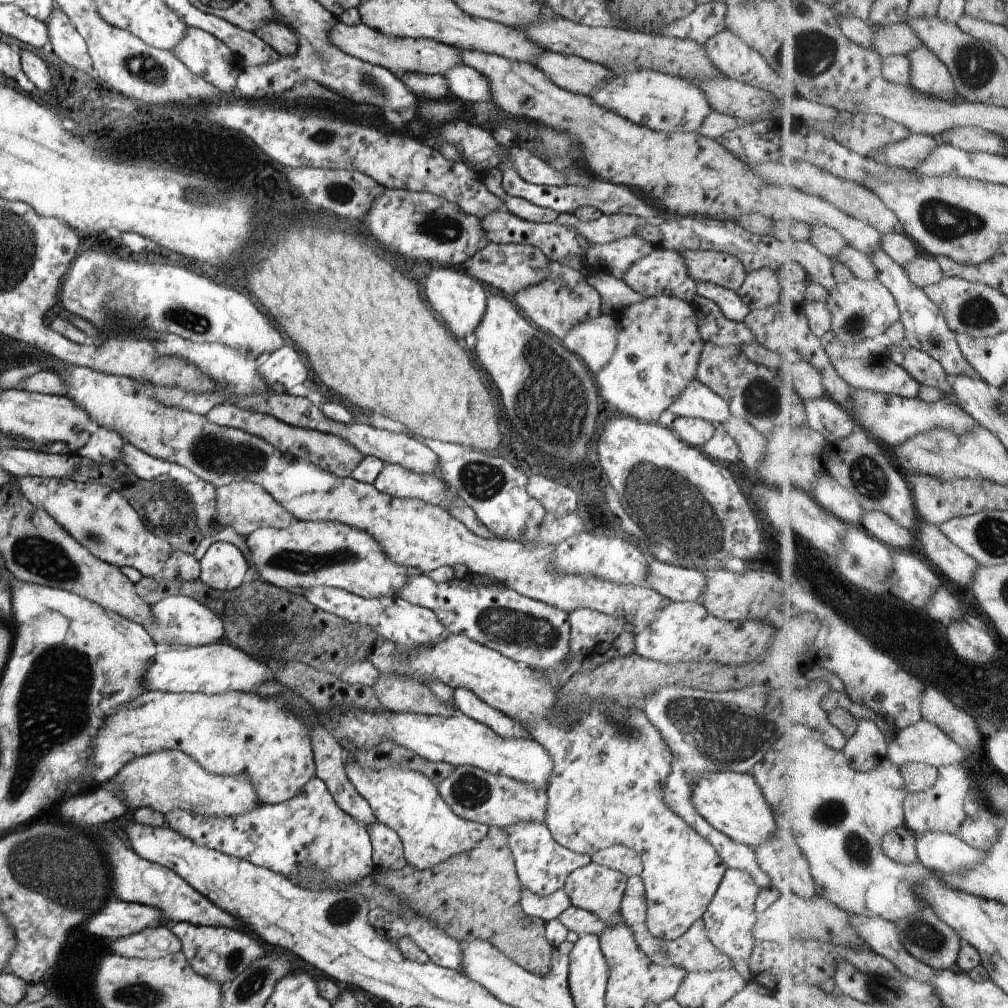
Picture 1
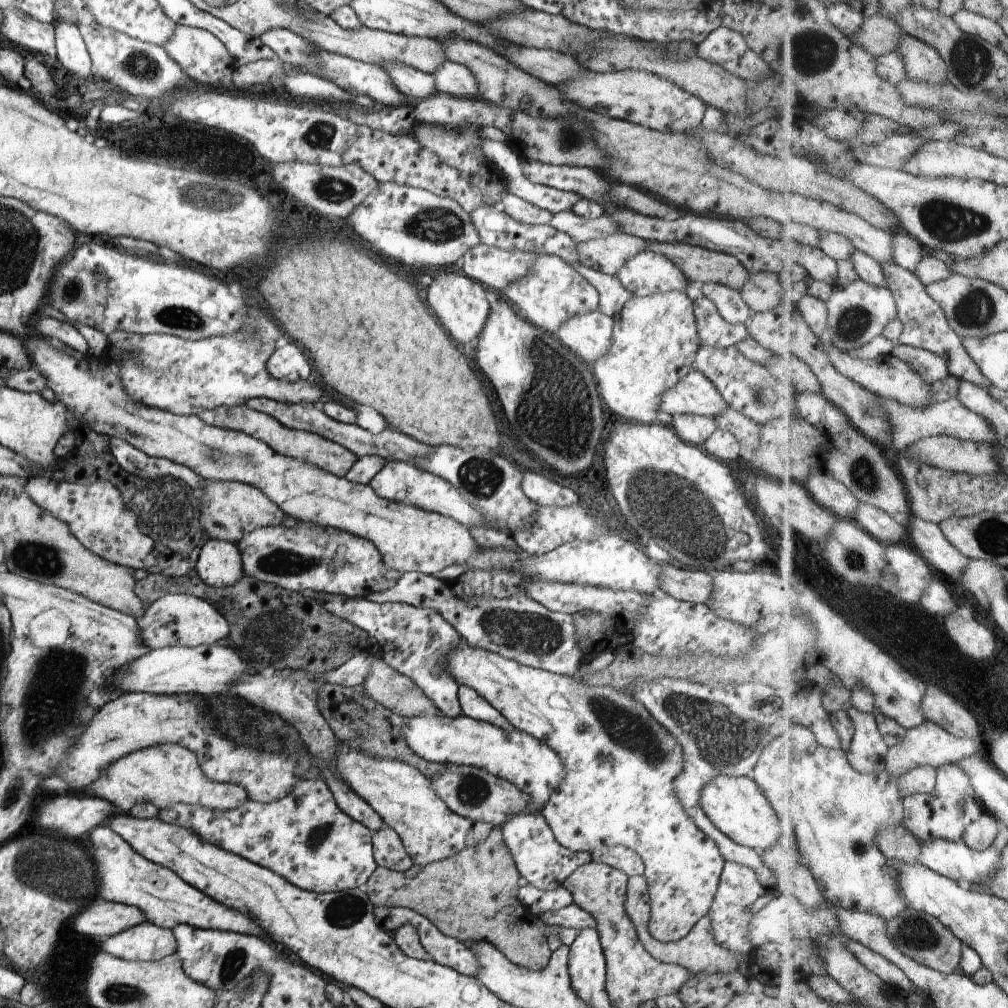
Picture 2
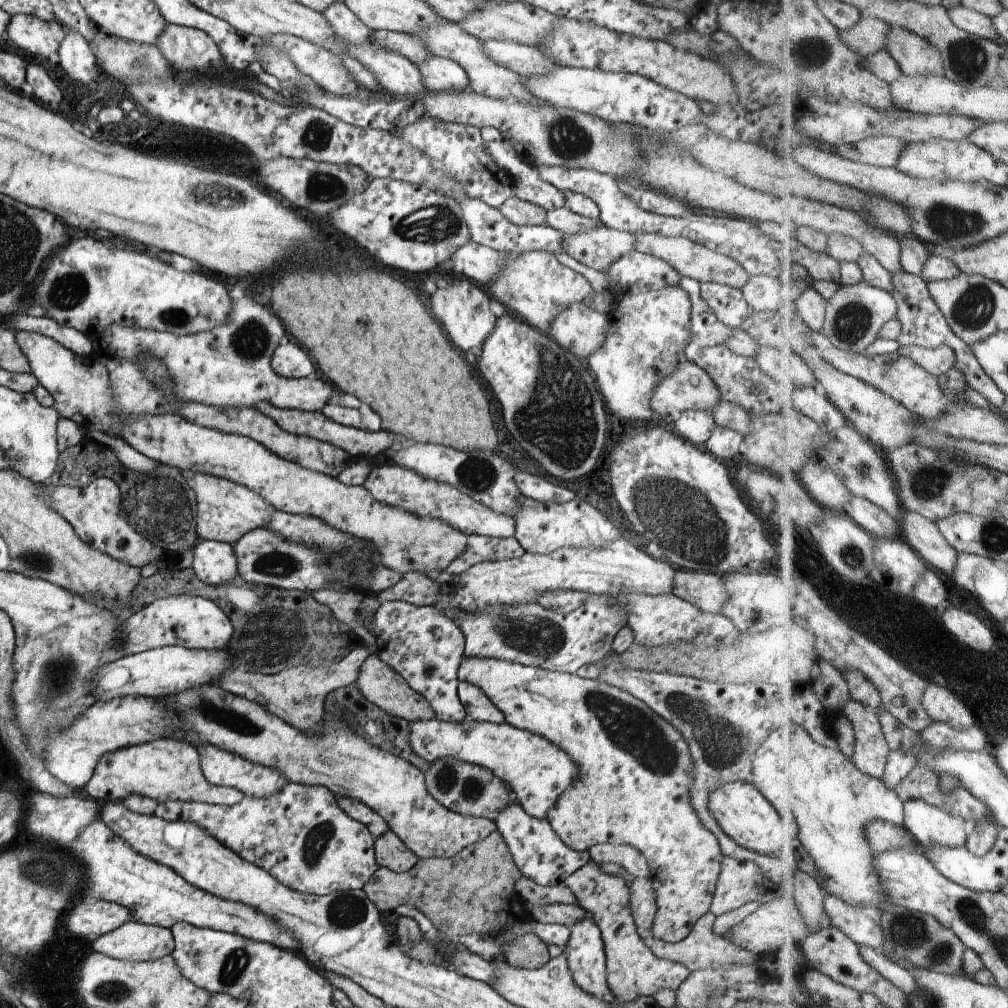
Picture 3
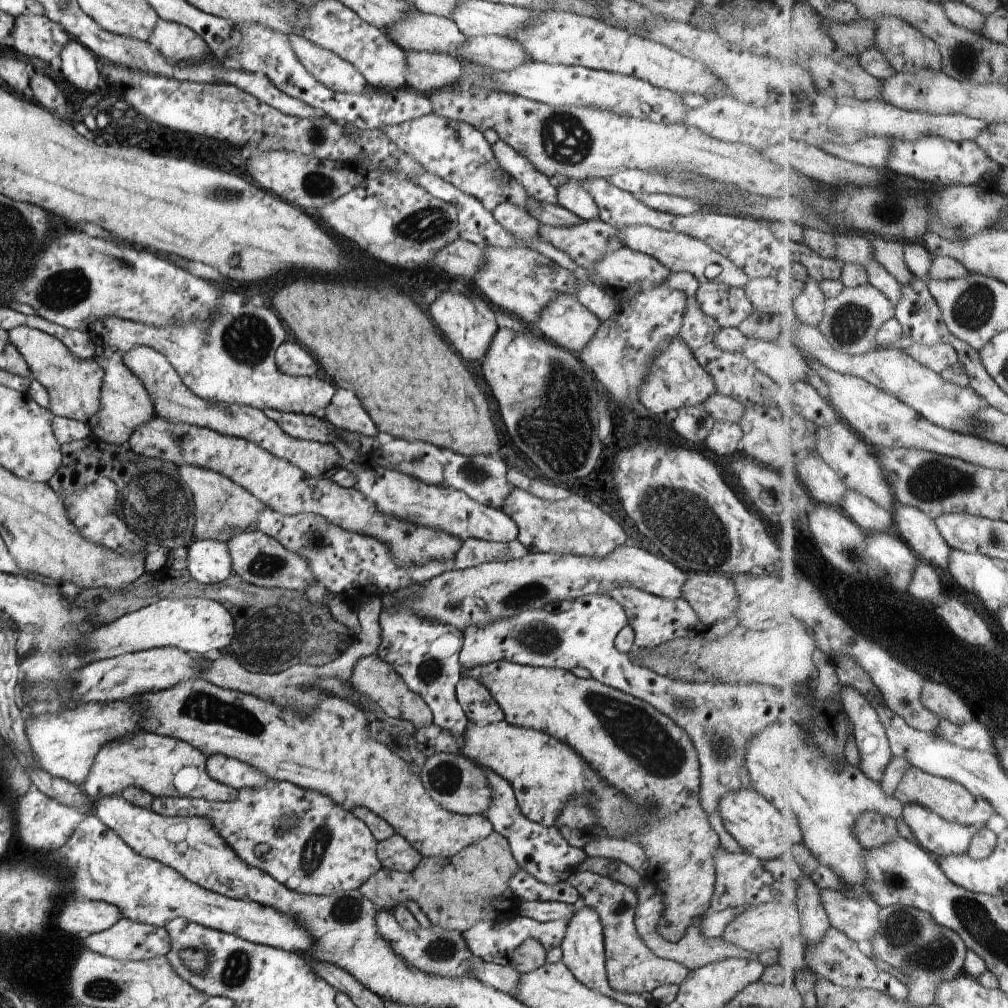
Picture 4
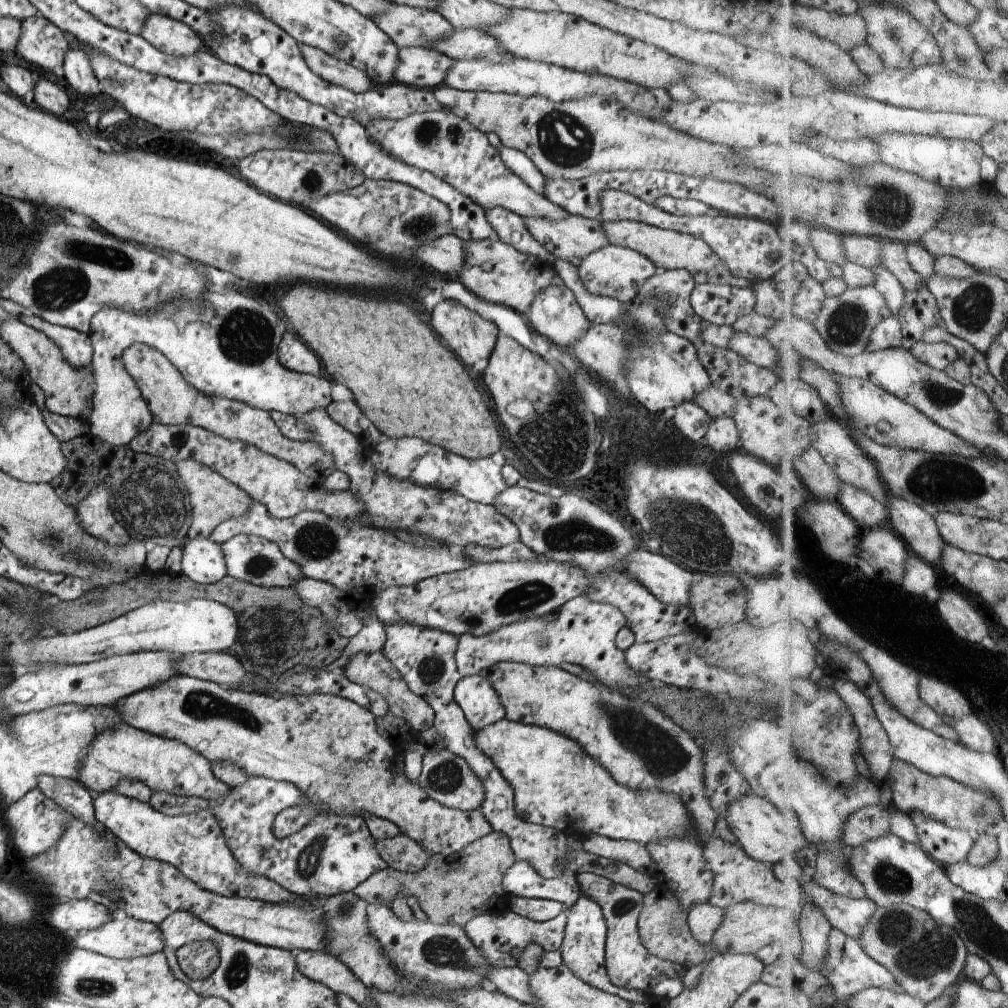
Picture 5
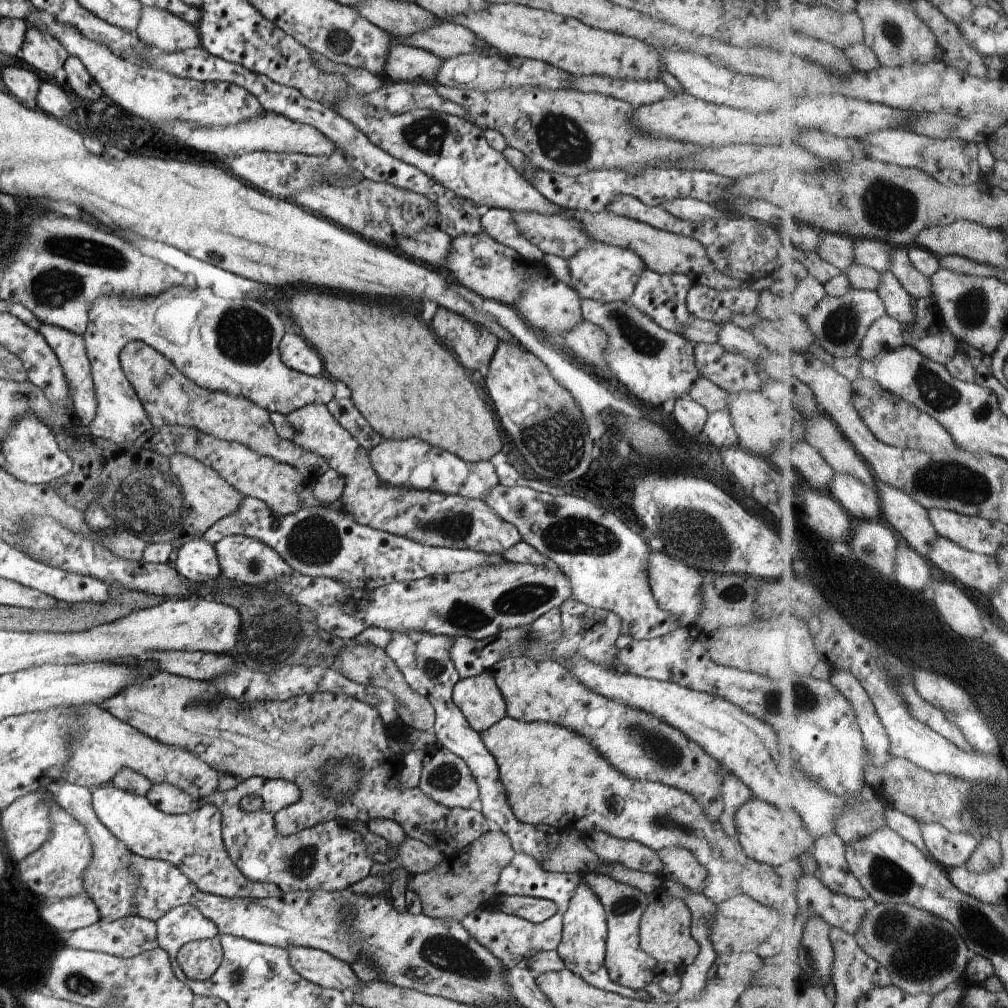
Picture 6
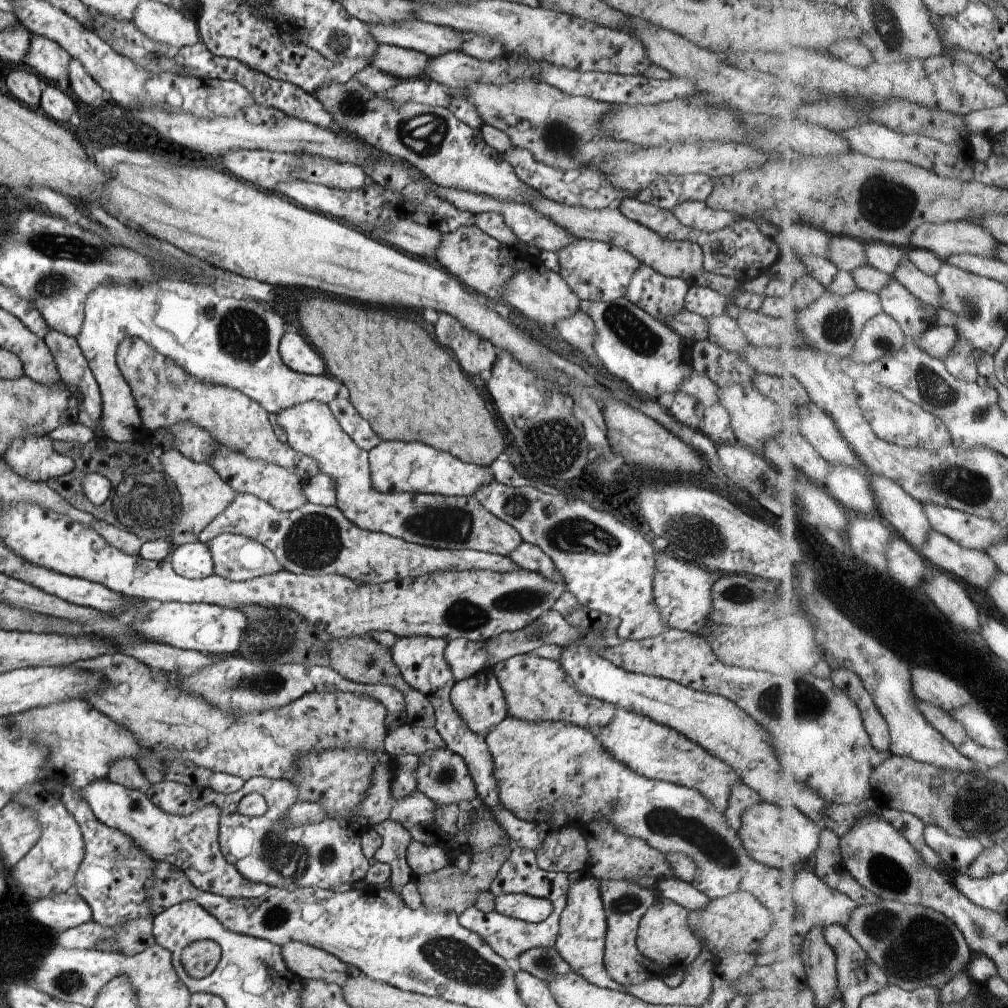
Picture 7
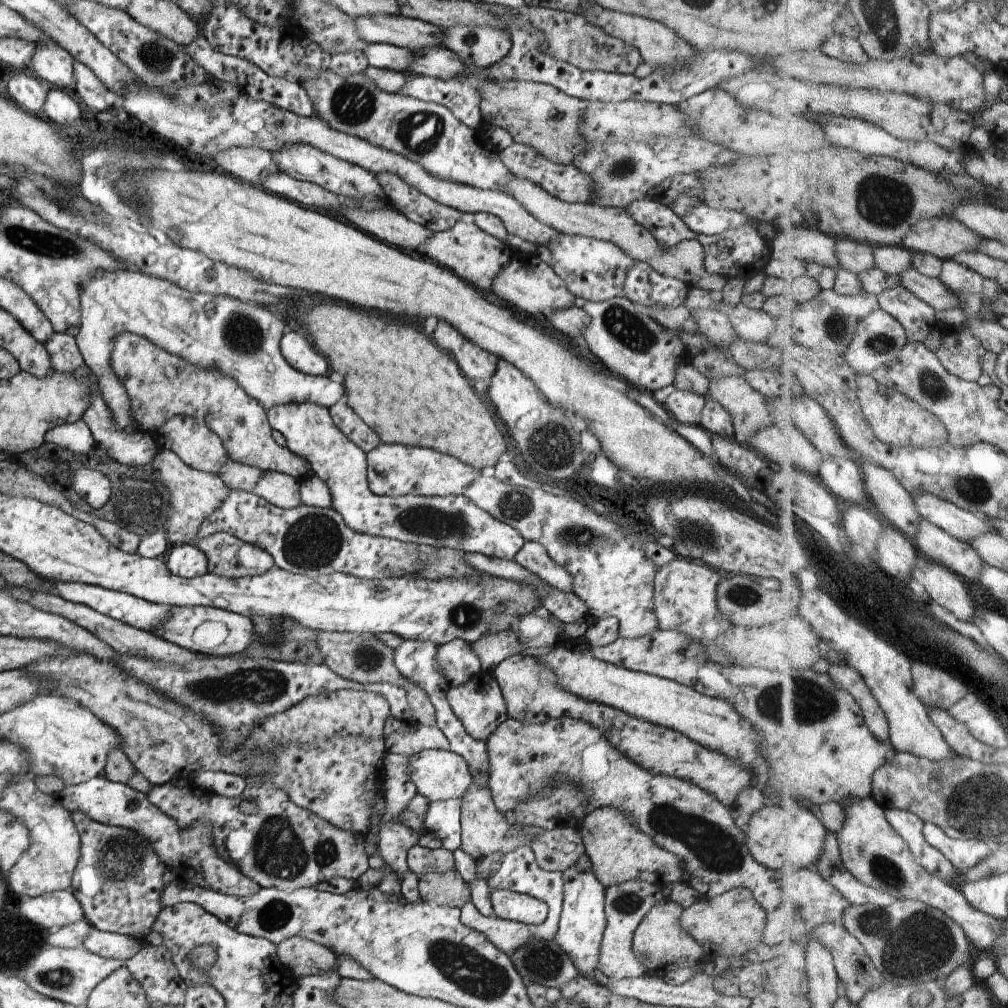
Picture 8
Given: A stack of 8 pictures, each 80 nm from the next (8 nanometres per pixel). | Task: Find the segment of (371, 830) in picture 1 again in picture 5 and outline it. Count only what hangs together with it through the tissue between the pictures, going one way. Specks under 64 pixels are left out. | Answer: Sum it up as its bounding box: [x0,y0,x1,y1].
[375,833,429,873]

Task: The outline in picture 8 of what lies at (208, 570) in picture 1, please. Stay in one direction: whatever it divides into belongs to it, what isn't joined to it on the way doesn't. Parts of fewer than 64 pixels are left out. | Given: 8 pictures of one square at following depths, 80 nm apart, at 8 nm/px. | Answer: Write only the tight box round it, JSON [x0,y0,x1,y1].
[164,546,208,579]

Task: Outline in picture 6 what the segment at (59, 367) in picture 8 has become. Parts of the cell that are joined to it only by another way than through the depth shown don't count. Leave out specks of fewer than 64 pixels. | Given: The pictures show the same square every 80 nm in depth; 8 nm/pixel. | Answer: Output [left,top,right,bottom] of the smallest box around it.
[38,323,98,427]

